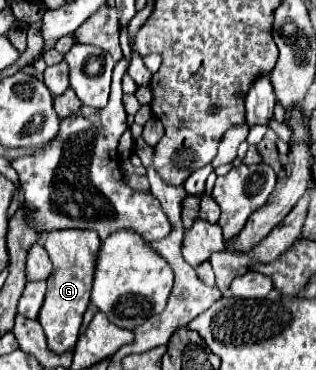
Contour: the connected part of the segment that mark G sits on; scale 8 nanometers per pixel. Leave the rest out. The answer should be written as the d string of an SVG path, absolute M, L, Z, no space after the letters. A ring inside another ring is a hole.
M64 229L64 231L48 233L44 239L44 249L48 251L52 259L54 271L48 277L48 291L46 291L46 299L40 309L38 321L44 327L50 349L54 349L54 353L64 353L64 351L74 349L78 341L82 317L90 303L96 255L100 251L100 239L98 239L98 233L94 231Z

